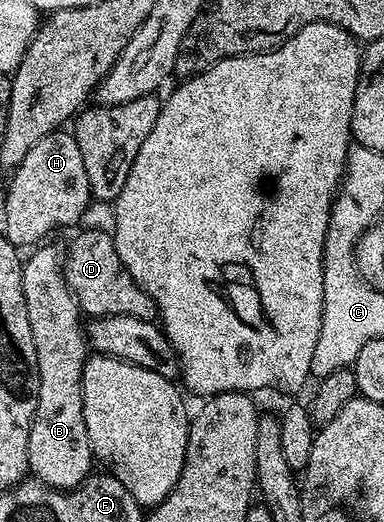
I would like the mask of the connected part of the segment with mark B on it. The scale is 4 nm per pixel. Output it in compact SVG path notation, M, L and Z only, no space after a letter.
M46 245L35 246L35 251L30 256L25 256L22 265L24 305L28 305L28 325L32 325L32 341L36 345L38 366L38 400L28 433L29 474L58 491L70 491L86 480L93 468L90 466L95 466L96 463L88 445L88 429L84 429L82 400L82 374L88 358L88 341L84 336L84 319L79 312L78 302L74 300L74 294L68 289L66 278L62 276L63 252L59 248L57 251L54 247L42 246Z

